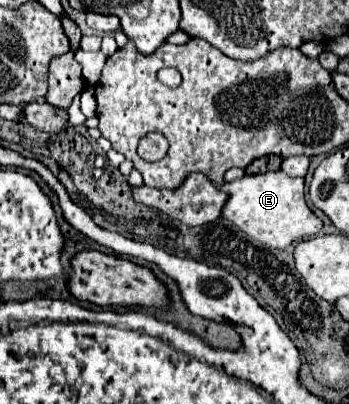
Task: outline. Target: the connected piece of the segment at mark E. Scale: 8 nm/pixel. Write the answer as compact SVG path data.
M281 170L253 176L245 174L233 182L223 182L221 190L229 196L221 216L243 232L267 232L267 242L275 242L275 248L287 248L293 242L315 236L323 228L323 222L305 202L303 178L291 178Z

